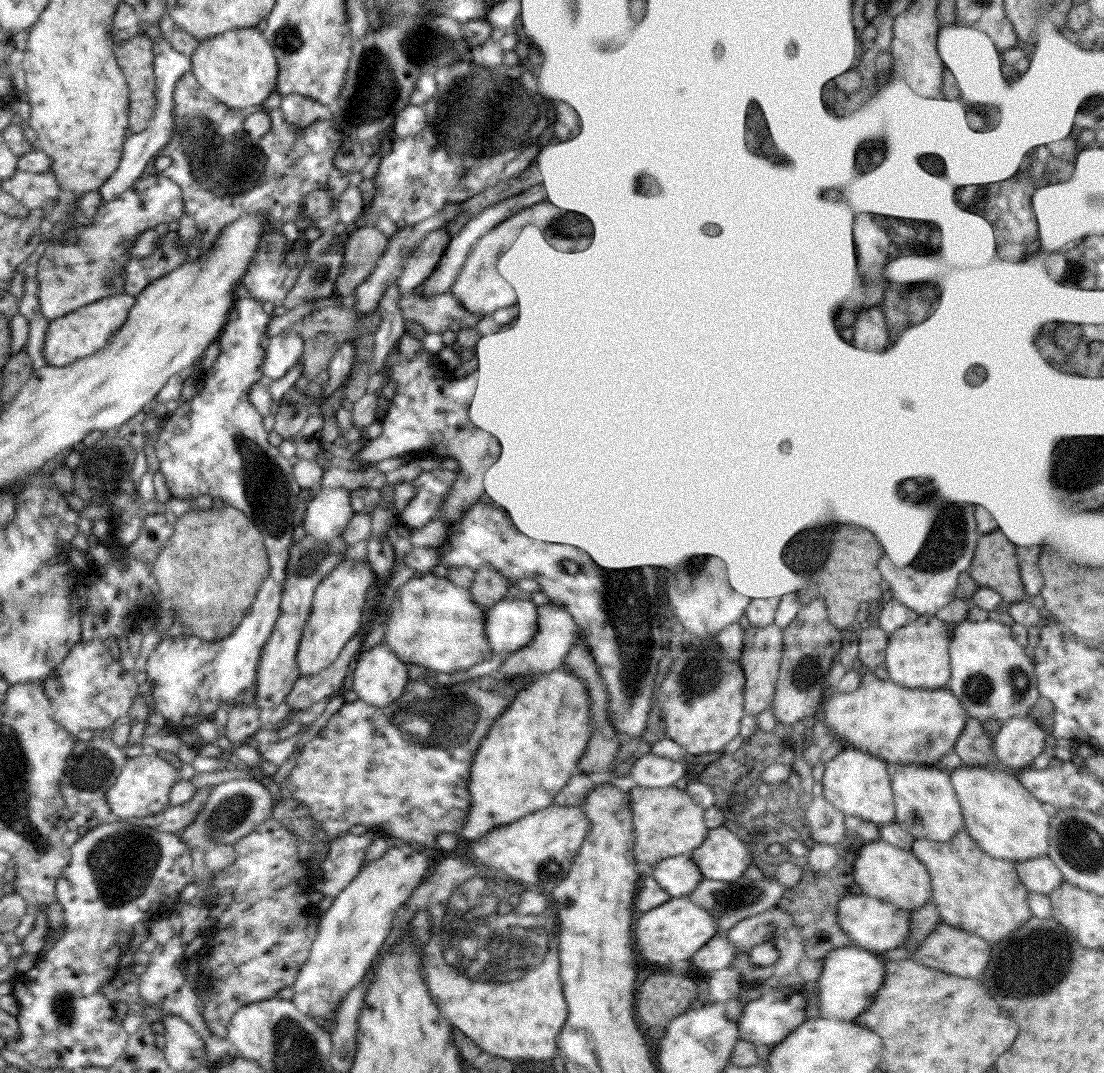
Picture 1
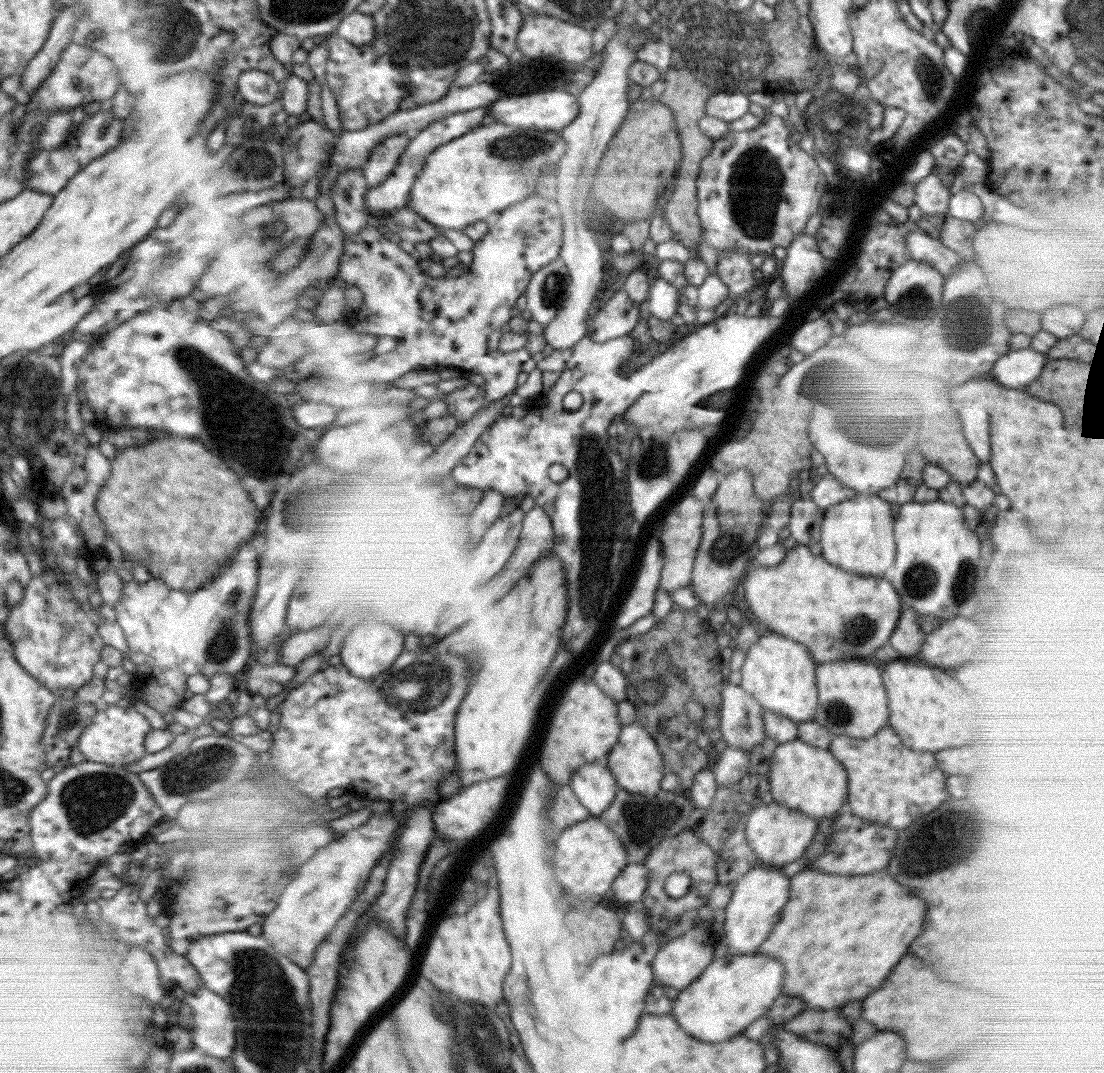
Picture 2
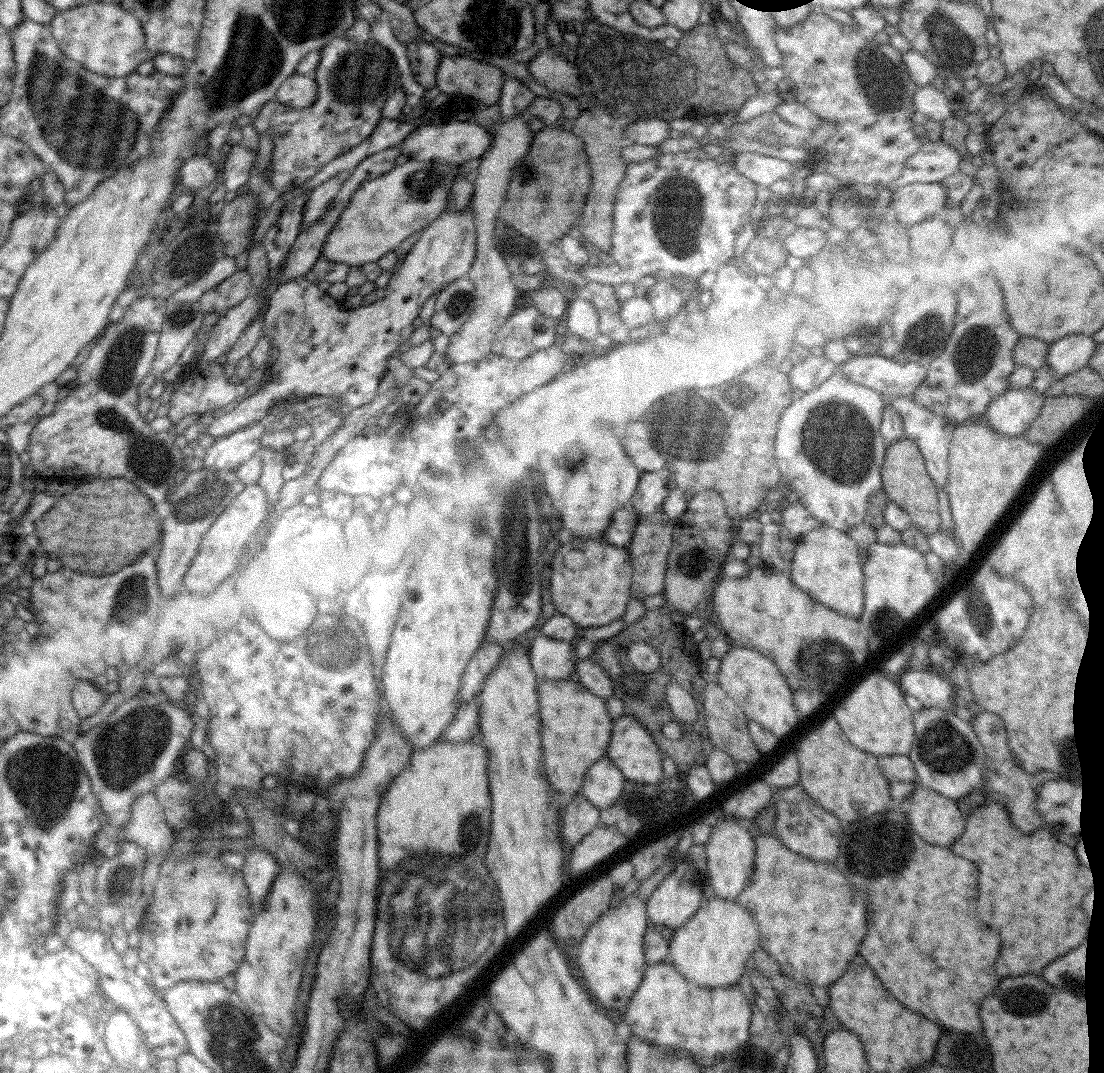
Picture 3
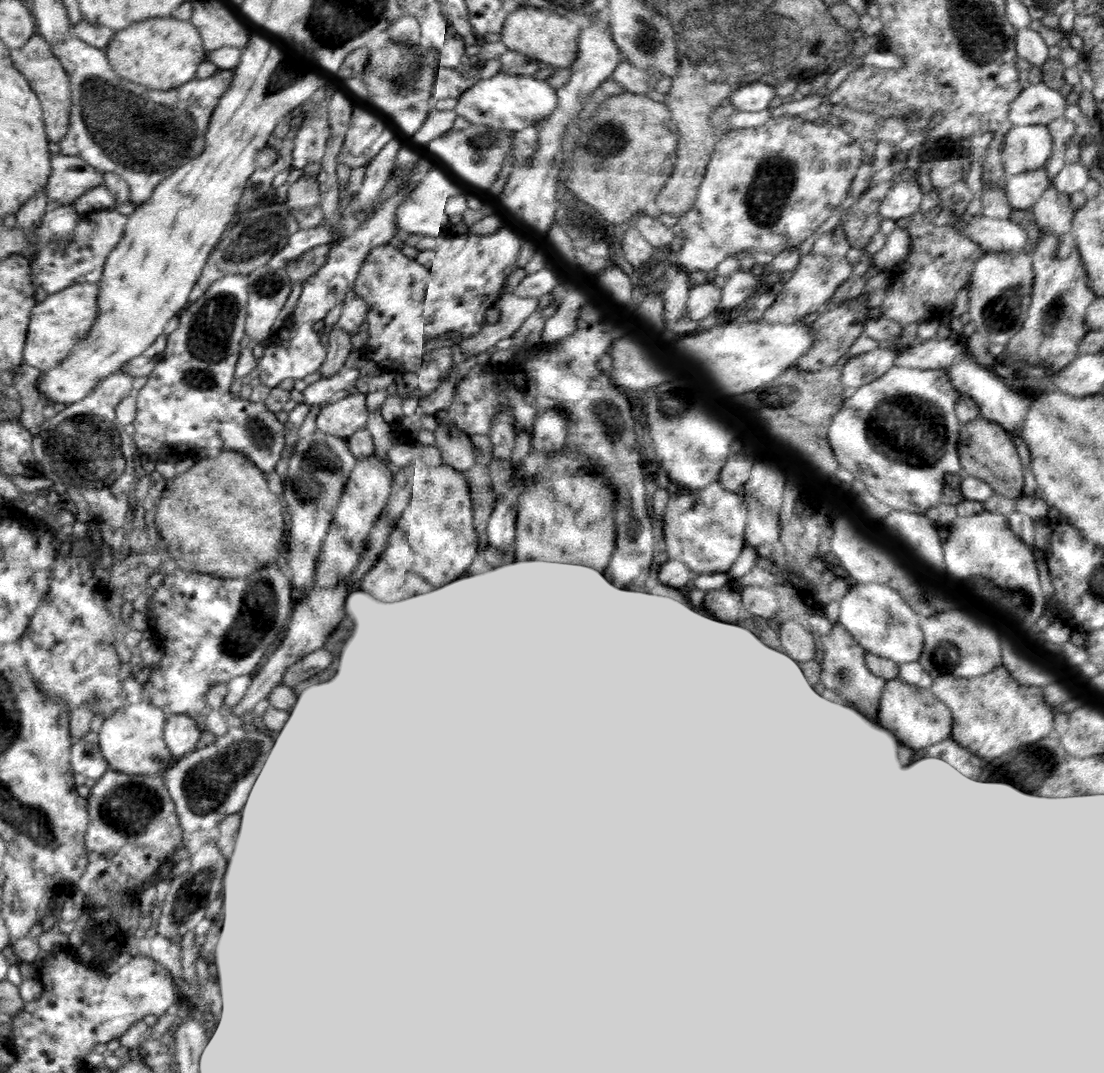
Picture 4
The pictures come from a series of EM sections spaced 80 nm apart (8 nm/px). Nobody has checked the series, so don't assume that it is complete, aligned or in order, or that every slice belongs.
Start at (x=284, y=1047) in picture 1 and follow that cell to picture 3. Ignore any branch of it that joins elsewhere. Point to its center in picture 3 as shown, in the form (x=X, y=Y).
(x=222, y=1030)

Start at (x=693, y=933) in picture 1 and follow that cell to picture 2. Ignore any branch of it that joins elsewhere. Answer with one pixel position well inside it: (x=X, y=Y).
(x=586, y=861)

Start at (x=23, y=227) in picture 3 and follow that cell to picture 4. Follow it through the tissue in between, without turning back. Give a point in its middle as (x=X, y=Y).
(x=57, y=266)

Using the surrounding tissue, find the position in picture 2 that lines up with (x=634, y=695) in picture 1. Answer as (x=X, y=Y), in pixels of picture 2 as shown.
(x=594, y=595)

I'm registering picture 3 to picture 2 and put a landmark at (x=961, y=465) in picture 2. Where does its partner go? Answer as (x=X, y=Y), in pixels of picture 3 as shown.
(x=922, y=507)

